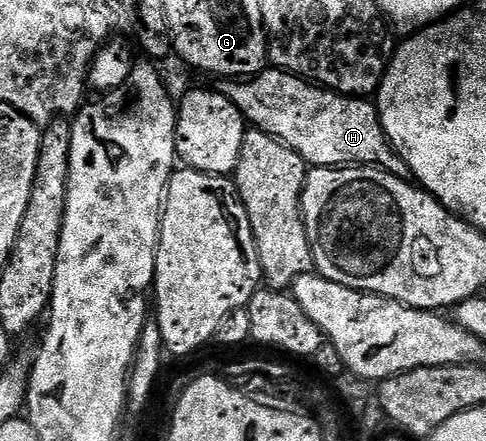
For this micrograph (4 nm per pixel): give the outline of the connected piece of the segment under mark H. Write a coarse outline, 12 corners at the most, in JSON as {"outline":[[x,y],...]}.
{"outline":[[266,69],[219,90],[309,167],[413,179],[368,98]]}

